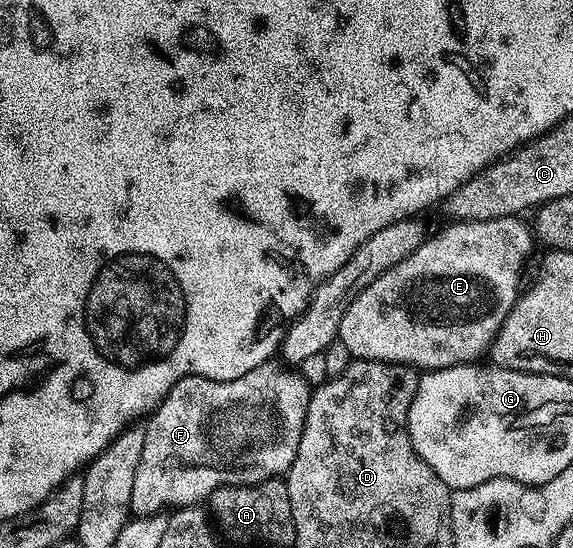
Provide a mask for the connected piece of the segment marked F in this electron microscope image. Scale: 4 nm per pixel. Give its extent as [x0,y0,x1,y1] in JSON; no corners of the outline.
[130,361,312,517]

